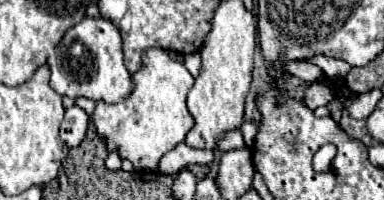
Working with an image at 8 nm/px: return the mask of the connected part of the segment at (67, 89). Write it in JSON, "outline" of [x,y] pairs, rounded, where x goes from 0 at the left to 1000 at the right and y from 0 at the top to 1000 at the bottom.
{"outline":[[[221,80],[201,130],[190,130],[185,150],[174,150],[169,190],[159,200],[159,230],[148,230],[154,270],[148,280],[128,280],[122,290],[122,330],[133,350],[133,440],[159,470],[159,480],[180,480],[180,490],[232,490],[242,510],[279,510],[279,520],[299,520],[326,500],[341,460],[346,460],[346,400],[336,350],[320,320],[320,250],[315,250],[315,180],[310,150],[273,90],[232,90]]]}

